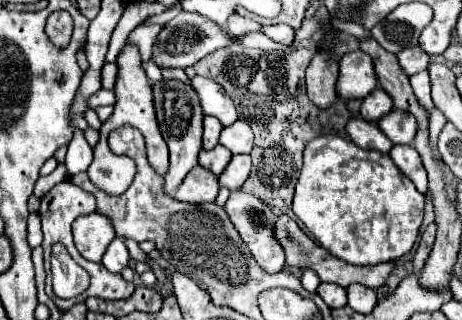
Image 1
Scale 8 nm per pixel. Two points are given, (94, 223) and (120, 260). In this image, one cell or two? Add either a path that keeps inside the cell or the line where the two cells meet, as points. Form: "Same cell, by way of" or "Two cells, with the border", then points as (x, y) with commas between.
Two cells, with the border (102, 263), (103, 256), (105, 255), (105, 252), (107, 251), (109, 244), (116, 237)

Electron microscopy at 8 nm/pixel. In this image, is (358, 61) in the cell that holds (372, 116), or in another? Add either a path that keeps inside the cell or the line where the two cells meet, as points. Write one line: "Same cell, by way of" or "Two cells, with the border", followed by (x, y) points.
Two cells, with the border (363, 100), (373, 90), (375, 90), (375, 88), (378, 88), (379, 86)

